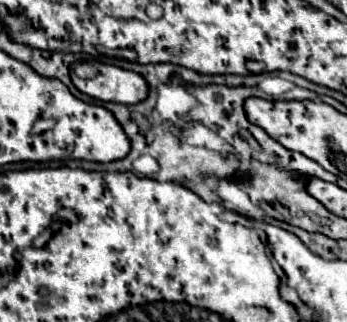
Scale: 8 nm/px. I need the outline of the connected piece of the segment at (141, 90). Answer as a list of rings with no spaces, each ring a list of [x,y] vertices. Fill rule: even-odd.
[[[97,64],[99,74],[95,78],[83,79],[71,75],[74,86],[82,93],[103,102],[133,105],[145,100],[149,86],[140,75],[109,64]]]

